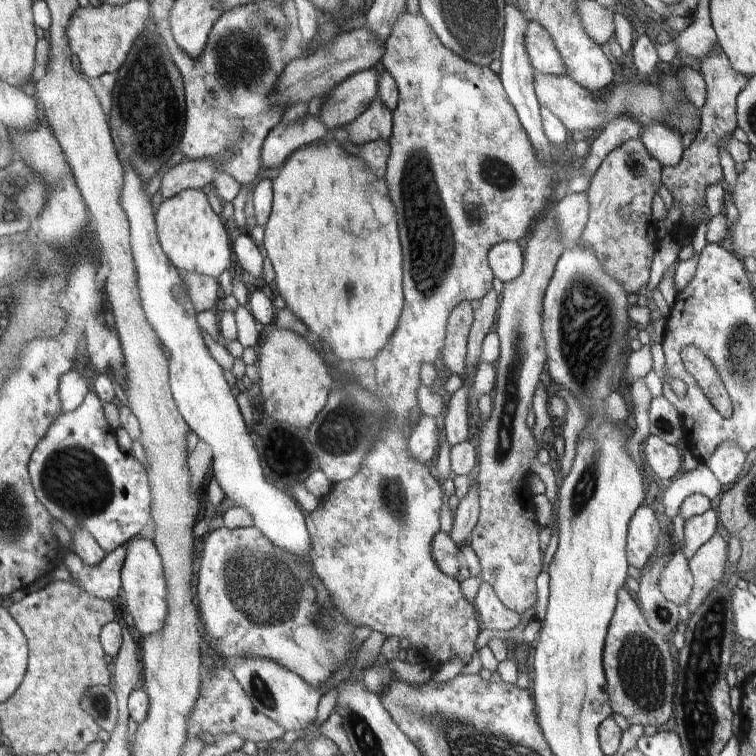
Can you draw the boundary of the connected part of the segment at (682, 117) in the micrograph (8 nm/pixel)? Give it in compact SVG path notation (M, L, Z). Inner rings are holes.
M535 73L534 88L538 97L538 104L548 108L555 114L560 122L564 123L564 128L570 132L579 133L582 136L586 130L598 130L602 126L612 122L614 118L628 116L638 122L641 128L652 122L664 122L670 128L676 128L680 134L692 130L698 131L700 128L700 111L694 108L694 104L689 100L676 100L672 96L666 96L660 92L656 84L650 84L647 79L640 82L625 81L615 87L612 85L604 98L594 98L586 88L576 84L568 75L550 76L544 73Z

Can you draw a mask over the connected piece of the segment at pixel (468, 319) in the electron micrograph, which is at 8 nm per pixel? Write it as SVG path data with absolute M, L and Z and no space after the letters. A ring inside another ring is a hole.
M462 301L451 310L441 352L444 366L462 379L466 373L467 342L473 316L474 310L470 306L470 301Z

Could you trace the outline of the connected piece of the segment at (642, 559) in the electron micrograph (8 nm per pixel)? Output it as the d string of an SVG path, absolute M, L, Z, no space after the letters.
M642 505L636 509L630 520L627 537L628 562L641 570L654 554L660 538L660 522L650 507Z

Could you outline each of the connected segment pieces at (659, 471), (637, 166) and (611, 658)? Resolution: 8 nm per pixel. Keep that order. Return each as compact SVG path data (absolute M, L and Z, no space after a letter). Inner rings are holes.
M658 436L646 438L644 452L650 468L665 483L673 480L683 469L682 451L677 446L666 444Z
M640 139L628 140L608 152L586 191L590 214L579 242L594 252L604 272L613 277L626 294L637 294L650 280L659 222L651 210L651 204L660 188L663 169Z
M627 587L618 590L617 604L613 618L609 624L608 632L604 642L602 666L606 677L606 692L608 702L612 707L612 713L620 714L630 725L660 726L668 722L674 714L673 702L675 698L676 669L674 658L670 653L667 638L658 634L648 626L648 622L641 608L634 601L636 598Z

